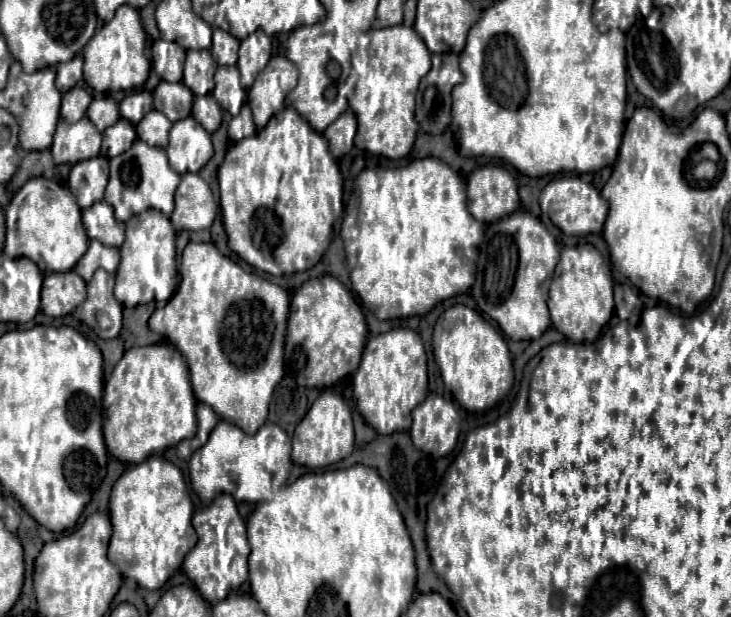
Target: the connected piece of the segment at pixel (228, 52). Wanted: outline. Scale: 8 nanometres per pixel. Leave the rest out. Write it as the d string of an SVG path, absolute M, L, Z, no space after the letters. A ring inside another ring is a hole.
M213 29L213 45L211 55L219 65L235 65L237 63L239 41L223 29Z

